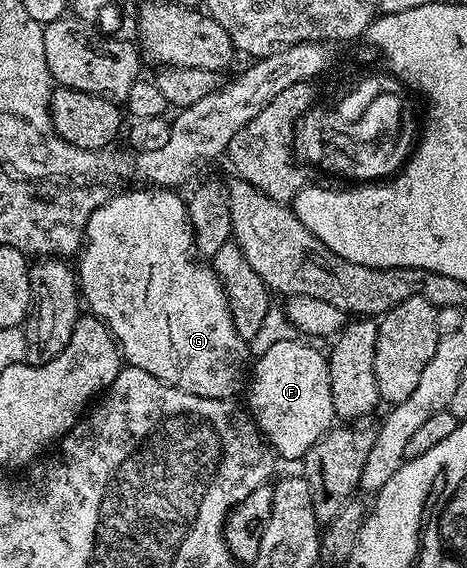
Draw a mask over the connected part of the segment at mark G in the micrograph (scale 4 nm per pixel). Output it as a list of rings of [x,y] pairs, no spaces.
[[[142,187],[146,189],[134,189],[131,193],[114,193],[99,209],[92,211],[92,215],[86,224],[86,236],[77,258],[76,276],[80,286],[81,296],[90,304],[89,312],[93,316],[100,318],[110,328],[114,342],[118,345],[119,354],[126,365],[140,367],[140,371],[148,371],[156,379],[160,379],[166,385],[180,387],[186,393],[191,393],[197,397],[207,397],[208,399],[237,398],[237,393],[243,392],[248,381],[248,342],[238,334],[236,327],[232,323],[232,315],[228,307],[226,292],[222,286],[222,280],[214,274],[213,268],[205,260],[196,256],[194,247],[194,232],[190,226],[190,210],[181,192],[170,187]]]

